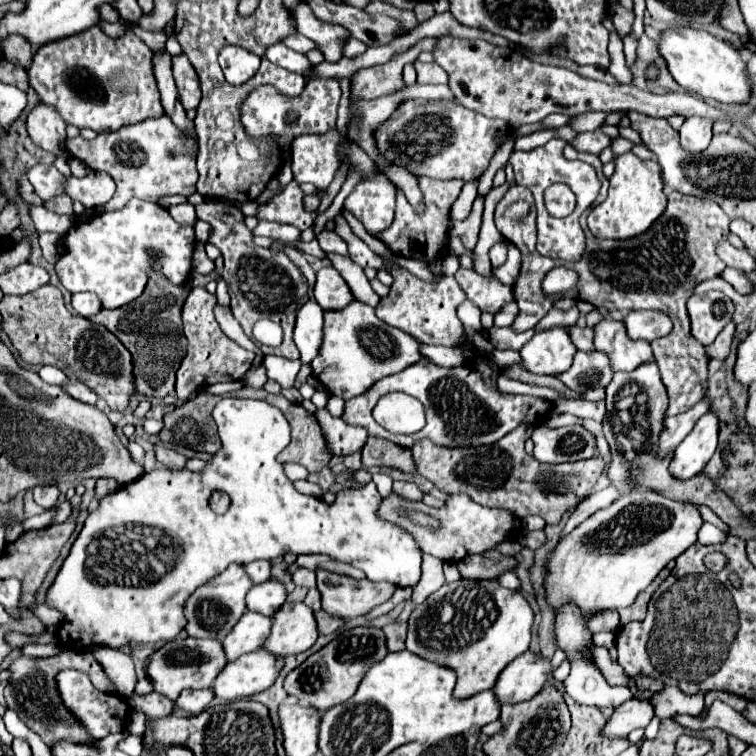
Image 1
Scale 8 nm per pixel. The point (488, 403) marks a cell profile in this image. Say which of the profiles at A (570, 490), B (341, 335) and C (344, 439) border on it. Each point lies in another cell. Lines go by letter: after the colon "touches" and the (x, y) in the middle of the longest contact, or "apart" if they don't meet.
A: touches (469, 446)
B: touches (384, 377)
C: touches (356, 425)

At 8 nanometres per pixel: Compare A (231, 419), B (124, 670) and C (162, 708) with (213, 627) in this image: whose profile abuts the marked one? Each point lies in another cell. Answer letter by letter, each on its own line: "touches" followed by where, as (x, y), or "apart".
A: touches (201, 585)
B: apart
C: apart

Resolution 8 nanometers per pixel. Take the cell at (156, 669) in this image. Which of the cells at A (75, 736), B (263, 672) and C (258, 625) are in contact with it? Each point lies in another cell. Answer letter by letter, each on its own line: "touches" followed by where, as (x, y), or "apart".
A: apart
B: touches (218, 674)
C: touches (223, 651)

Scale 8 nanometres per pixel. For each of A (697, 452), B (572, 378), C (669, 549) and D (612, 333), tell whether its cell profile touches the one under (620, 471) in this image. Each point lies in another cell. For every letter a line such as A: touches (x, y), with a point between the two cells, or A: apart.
A: touches (679, 477)
B: touches (610, 380)
C: touches (665, 495)
D: touches (634, 369)

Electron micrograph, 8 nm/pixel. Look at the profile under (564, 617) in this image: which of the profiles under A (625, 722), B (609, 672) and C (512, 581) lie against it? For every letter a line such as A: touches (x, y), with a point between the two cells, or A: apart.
A: touches (622, 702)
B: touches (600, 670)
C: apart

